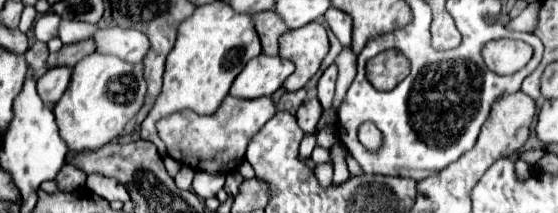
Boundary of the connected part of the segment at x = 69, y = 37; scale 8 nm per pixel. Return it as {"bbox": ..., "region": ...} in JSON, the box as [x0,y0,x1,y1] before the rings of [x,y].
{"bbox":[59,20,97,44],"region":[[[61,20],[59,38],[63,44],[73,44],[73,42],[79,42],[81,38],[91,38],[95,34],[95,30],[97,30],[97,26],[89,26],[87,22]]]}

